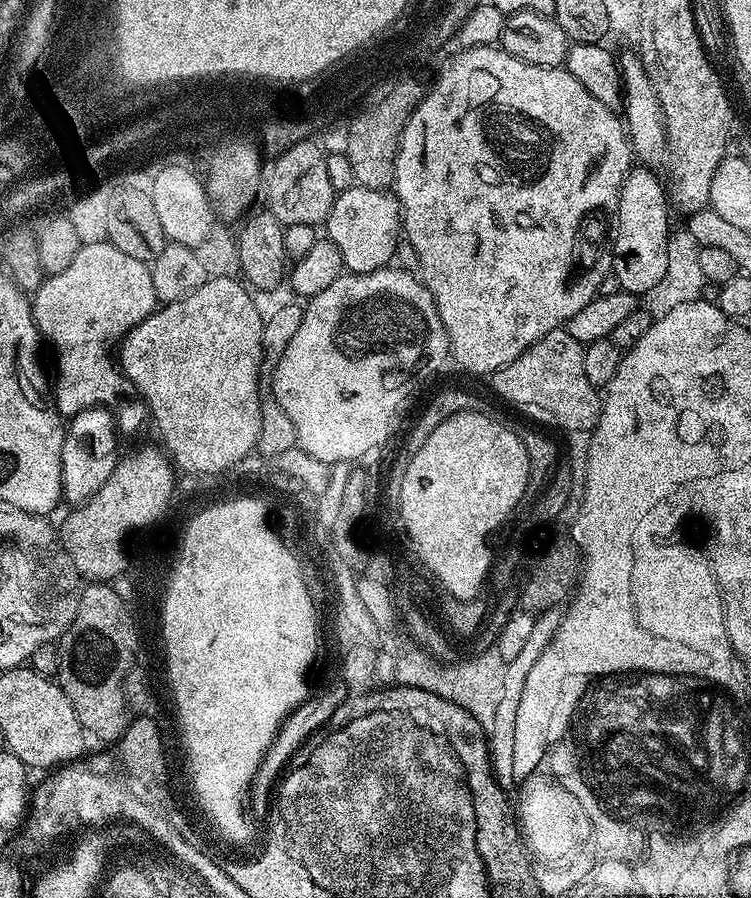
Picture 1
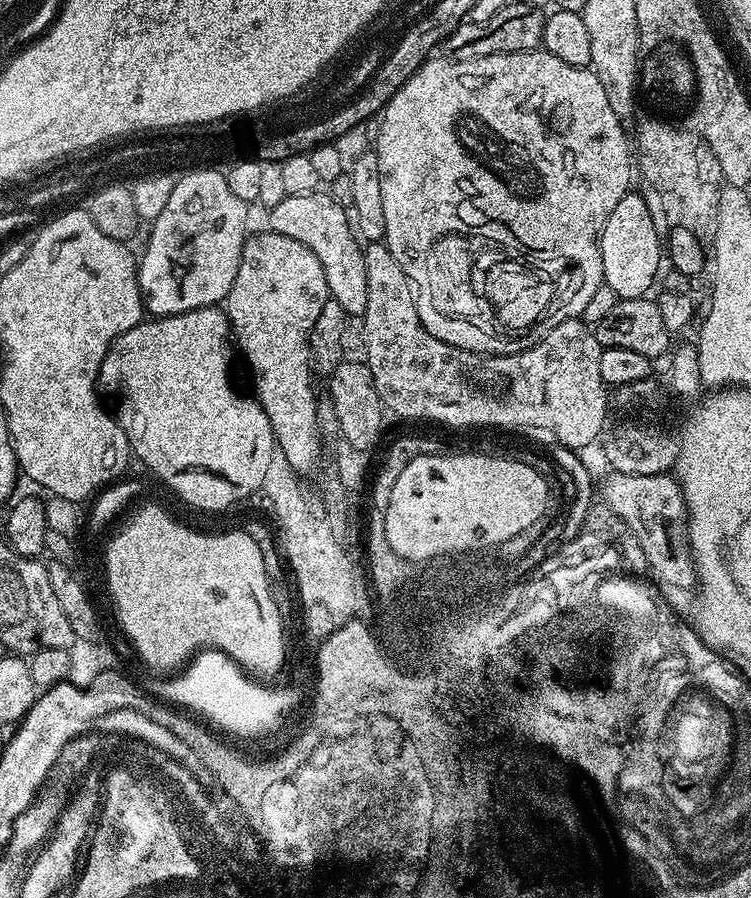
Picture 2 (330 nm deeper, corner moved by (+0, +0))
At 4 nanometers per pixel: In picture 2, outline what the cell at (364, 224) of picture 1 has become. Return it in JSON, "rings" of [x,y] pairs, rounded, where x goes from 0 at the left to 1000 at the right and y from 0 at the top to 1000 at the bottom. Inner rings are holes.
{"rings":[[[422,212],[413,216],[378,218],[375,225],[370,225],[370,229],[356,233],[354,241],[357,241],[356,253],[361,257],[381,261],[381,265],[391,265],[391,269],[402,269],[415,280],[418,287],[423,287],[423,292],[429,292],[438,331],[447,334],[450,341],[455,341],[455,345],[463,347],[465,353],[483,353],[487,345],[487,287],[485,286],[485,276],[471,257],[470,246],[461,232],[453,228],[441,216]]]}

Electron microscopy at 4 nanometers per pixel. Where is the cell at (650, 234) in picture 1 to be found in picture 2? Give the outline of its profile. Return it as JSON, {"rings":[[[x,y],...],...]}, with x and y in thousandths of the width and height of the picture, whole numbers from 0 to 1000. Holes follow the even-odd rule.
{"rings":[[[836,213],[828,225],[818,229],[812,243],[807,243],[807,252],[799,258],[799,277],[804,315],[818,323],[822,332],[850,332],[864,324],[862,321],[871,316],[880,302],[881,267],[871,256],[871,246],[851,213]]]}

